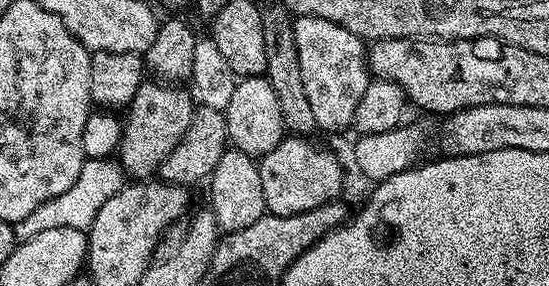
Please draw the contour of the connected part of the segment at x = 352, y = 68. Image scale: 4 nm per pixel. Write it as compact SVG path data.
M295 17L294 22L297 63L301 63L301 80L305 83L305 95L309 99L313 119L317 119L317 130L327 133L339 133L342 129L350 130L355 123L357 103L361 103L367 84L373 80L367 67L368 46L363 38L353 35L353 31L345 31L345 27L329 23L329 19Z

